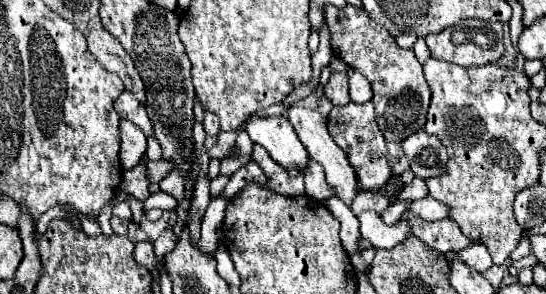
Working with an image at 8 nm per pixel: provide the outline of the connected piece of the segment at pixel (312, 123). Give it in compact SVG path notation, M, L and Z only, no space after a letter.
M292 104L288 108L288 120L294 126L294 130L296 130L300 142L304 144L308 156L322 164L322 168L326 172L326 182L332 188L334 196L340 198L346 206L350 206L352 200L358 194L358 178L356 178L356 172L352 170L352 164L348 162L348 156L342 152L342 148L338 148L334 144L334 140L330 140L330 134L328 134L328 128L326 128L326 118L320 116L316 110L308 110L300 104Z

